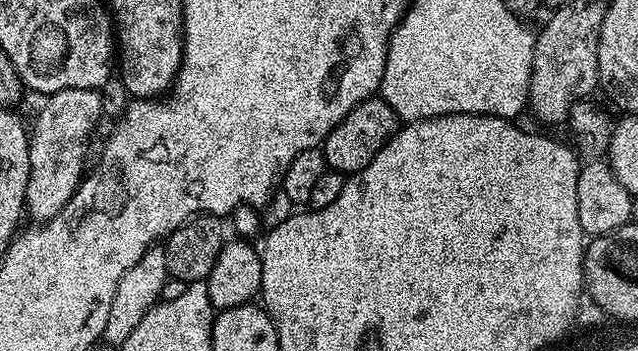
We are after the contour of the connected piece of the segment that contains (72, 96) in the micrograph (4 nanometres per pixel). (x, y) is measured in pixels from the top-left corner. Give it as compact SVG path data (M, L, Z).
M66 88L59 92L53 92L45 96L46 104L38 115L34 127L29 132L30 136L30 176L28 177L28 189L26 190L26 211L29 218L34 221L49 221L72 201L82 185L84 176L87 174L86 146L90 143L90 134L98 127L98 122L104 119L104 95L101 90L92 88L78 89Z

